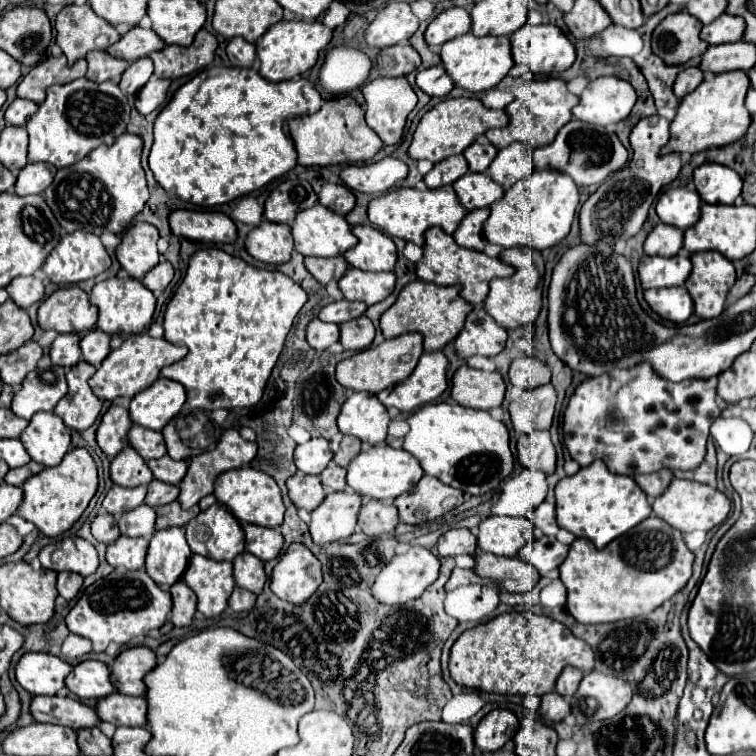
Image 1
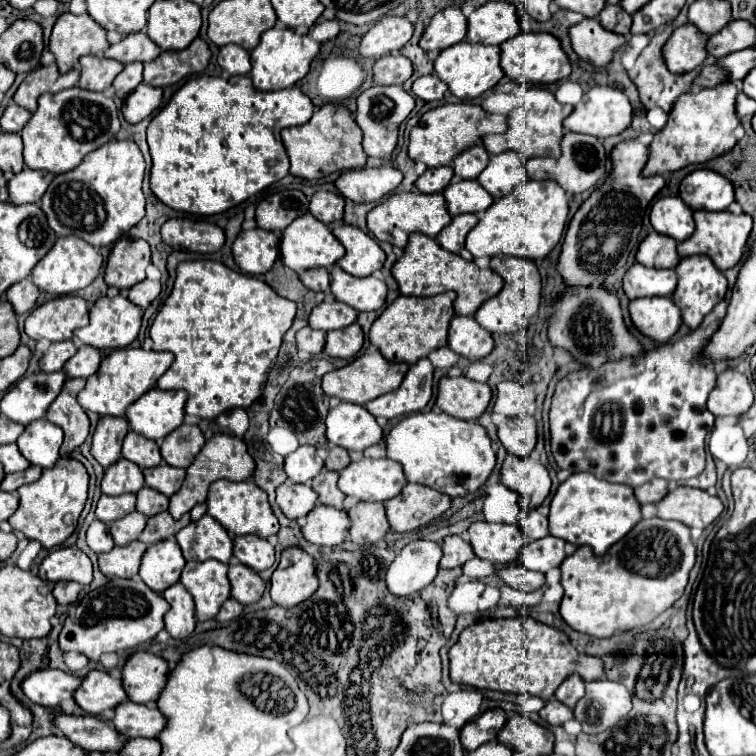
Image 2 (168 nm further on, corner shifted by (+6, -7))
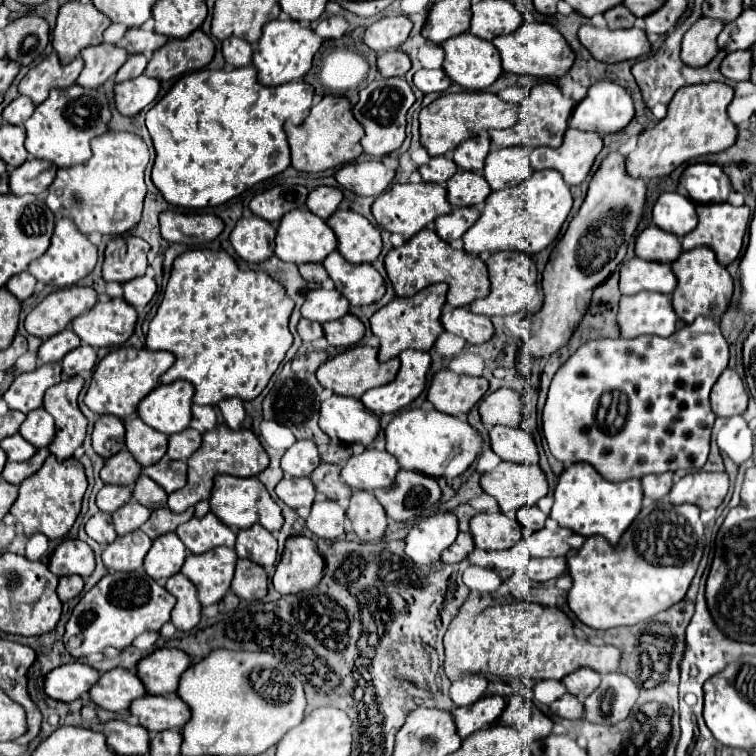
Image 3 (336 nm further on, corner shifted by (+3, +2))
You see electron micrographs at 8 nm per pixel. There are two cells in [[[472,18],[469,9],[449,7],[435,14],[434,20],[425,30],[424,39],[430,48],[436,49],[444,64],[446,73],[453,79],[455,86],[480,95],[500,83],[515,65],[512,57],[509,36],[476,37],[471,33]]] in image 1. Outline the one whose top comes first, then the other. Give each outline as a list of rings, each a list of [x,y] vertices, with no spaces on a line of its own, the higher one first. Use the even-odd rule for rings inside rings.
[[[449,7],[435,14],[434,20],[425,30],[424,39],[430,48],[438,50],[446,41],[471,32],[472,18],[469,9]]]
[[[469,32],[446,41],[437,51],[446,73],[453,79],[455,86],[478,95],[498,85],[515,65],[509,36],[476,37]]]

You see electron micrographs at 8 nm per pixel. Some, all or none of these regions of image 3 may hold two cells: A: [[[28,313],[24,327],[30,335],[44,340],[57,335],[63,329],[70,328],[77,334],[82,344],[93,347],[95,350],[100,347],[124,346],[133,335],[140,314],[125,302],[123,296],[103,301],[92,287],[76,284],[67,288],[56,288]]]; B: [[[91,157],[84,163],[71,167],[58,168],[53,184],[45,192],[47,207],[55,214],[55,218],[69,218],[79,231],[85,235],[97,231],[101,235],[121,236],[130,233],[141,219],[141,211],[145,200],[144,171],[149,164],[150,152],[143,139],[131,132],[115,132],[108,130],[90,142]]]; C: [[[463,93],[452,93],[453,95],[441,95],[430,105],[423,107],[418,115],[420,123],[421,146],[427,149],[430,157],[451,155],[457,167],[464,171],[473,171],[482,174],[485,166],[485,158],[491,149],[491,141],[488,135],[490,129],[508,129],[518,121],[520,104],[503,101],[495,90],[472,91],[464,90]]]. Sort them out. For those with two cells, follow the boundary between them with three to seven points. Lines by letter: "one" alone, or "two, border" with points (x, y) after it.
A: two, border (100, 300), (79, 314), (69, 324), (70, 327)
B: one
C: two, border (487, 130), (481, 129), (463, 140), (451, 154)

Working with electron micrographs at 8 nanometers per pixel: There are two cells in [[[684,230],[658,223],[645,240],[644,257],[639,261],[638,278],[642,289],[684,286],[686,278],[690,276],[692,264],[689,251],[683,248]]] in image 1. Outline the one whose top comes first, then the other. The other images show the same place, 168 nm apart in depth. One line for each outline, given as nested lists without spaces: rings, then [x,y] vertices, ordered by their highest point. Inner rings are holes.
[[[658,223],[645,240],[643,251],[646,256],[674,257],[683,248],[684,230]]]
[[[684,248],[674,257],[645,254],[639,262],[638,278],[644,290],[684,286],[692,270],[689,251],[685,251]]]

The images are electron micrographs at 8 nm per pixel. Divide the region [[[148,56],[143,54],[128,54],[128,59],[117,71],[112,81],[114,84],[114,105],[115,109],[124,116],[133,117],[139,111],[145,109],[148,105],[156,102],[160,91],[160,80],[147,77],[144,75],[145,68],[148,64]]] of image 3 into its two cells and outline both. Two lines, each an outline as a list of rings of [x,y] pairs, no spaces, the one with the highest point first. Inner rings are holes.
[[[128,54],[128,59],[117,71],[112,81],[114,83],[122,83],[128,79],[135,79],[139,75],[144,74],[148,64],[148,56],[143,54]]]
[[[139,75],[114,84],[115,109],[124,116],[133,117],[148,105],[156,102],[160,91],[160,80]]]

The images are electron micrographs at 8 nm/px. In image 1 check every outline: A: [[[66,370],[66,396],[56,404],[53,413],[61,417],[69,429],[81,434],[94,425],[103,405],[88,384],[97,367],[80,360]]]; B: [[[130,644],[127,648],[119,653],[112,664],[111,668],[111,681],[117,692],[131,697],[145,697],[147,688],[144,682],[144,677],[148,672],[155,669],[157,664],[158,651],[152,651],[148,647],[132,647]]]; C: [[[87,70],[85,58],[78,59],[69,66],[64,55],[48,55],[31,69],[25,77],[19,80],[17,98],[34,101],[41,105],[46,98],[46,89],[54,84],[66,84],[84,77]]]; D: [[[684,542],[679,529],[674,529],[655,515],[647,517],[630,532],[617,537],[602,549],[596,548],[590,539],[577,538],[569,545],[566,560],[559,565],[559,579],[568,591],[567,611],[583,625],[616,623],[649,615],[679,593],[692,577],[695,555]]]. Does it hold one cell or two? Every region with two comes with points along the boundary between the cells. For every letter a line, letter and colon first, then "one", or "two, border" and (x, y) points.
A: one
B: one
C: one
D: one

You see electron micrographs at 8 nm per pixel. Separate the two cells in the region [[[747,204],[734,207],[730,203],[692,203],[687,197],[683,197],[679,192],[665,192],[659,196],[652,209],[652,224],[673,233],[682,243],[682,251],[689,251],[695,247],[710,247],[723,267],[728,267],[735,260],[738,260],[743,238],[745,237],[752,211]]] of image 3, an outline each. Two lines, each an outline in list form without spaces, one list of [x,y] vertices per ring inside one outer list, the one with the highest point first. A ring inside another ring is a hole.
[[[674,190],[661,194],[652,211],[652,224],[673,233],[679,240],[694,231],[698,224],[696,203]]]
[[[710,203],[696,204],[696,212],[698,216],[698,224],[694,231],[687,233],[680,239],[682,243],[682,251],[689,251],[695,247],[710,247],[723,267],[728,267],[735,260],[738,260],[741,247],[743,247],[743,238],[745,237],[750,219],[752,219],[752,211],[747,204],[734,207],[730,203]]]

